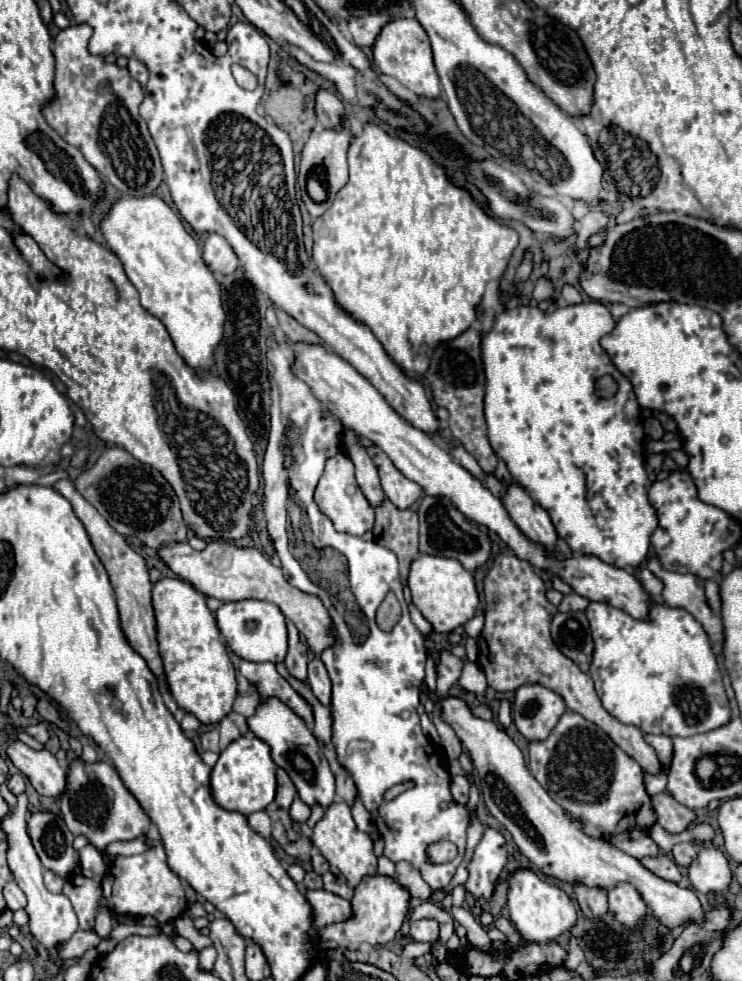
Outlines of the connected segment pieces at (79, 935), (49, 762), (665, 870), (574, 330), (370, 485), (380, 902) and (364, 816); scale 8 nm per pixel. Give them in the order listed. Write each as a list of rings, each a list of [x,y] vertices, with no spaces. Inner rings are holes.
[[[78,930],[78,932],[74,932],[72,940],[60,948],[60,954],[66,960],[74,958],[74,956],[82,956],[88,950],[98,948],[98,944],[104,942],[104,940],[108,940],[108,936],[102,938],[102,936],[94,934],[94,930]]]
[[[8,740],[6,748],[12,764],[28,776],[38,794],[56,798],[66,788],[66,770],[48,750],[34,750],[20,740]]]
[[[660,854],[660,856],[656,856],[656,858],[642,858],[640,862],[642,862],[650,872],[654,872],[656,876],[660,876],[660,878],[664,878],[664,880],[668,880],[668,882],[680,882],[680,878],[682,878],[682,874],[680,874],[676,862],[674,862],[670,856],[666,856],[666,854]]]
[[[594,300],[556,308],[556,312],[552,312],[548,316],[544,312],[540,312],[538,308],[530,308],[530,306],[516,306],[512,310],[504,310],[502,314],[496,316],[492,332],[482,336],[482,360],[484,360],[484,372],[486,372],[484,412],[486,412],[488,440],[492,444],[492,450],[496,452],[498,458],[502,458],[506,462],[514,482],[520,484],[530,494],[530,498],[534,498],[534,502],[538,502],[538,506],[542,506],[550,514],[558,536],[572,548],[572,552],[598,556],[600,560],[608,562],[612,566],[618,566],[618,568],[638,568],[648,556],[650,536],[658,526],[658,516],[654,514],[654,508],[648,502],[648,488],[652,482],[648,480],[648,474],[644,470],[644,426],[640,422],[640,406],[638,406],[634,388],[630,386],[630,380],[612,364],[606,350],[600,346],[600,338],[604,334],[608,334],[610,330],[614,330],[614,326],[616,326],[616,322],[610,314],[610,308],[606,304],[594,302]],[[604,374],[614,376],[618,382],[618,392],[612,398],[598,398],[594,392],[596,380]]]
[[[346,430],[344,436],[346,436],[346,446],[348,446],[348,458],[356,466],[358,486],[364,492],[370,506],[376,508],[376,506],[380,506],[384,502],[384,490],[380,486],[378,468],[374,466],[372,458],[366,454],[366,448],[356,440],[356,434],[352,430]]]
[[[366,876],[354,890],[354,898],[350,900],[352,916],[346,922],[336,922],[334,926],[326,926],[322,930],[314,930],[316,938],[316,952],[330,952],[330,950],[358,950],[362,942],[372,946],[388,944],[400,930],[406,914],[408,914],[408,900],[410,894],[388,876]]]
[[[356,800],[354,802],[354,806],[352,806],[352,816],[354,816],[354,822],[356,822],[356,826],[362,830],[362,832],[366,832],[374,842],[378,840],[378,836],[376,836],[376,826],[374,826],[374,822],[370,820],[370,814],[368,814],[368,810],[362,806],[362,802],[360,800]]]

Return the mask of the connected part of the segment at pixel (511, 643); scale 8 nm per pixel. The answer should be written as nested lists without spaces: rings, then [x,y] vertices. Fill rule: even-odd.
[[[500,554],[484,580],[484,594],[486,624],[478,638],[476,662],[488,678],[488,686],[498,692],[516,690],[526,684],[542,684],[550,688],[552,692],[562,696],[568,710],[578,712],[586,720],[600,726],[626,754],[630,754],[630,758],[634,758],[642,766],[642,770],[658,774],[658,770],[662,770],[660,760],[656,756],[656,750],[646,744],[642,730],[622,724],[620,720],[610,716],[594,690],[592,678],[554,646],[550,638],[550,622],[558,610],[546,600],[546,586],[534,574],[532,566],[514,554]]]

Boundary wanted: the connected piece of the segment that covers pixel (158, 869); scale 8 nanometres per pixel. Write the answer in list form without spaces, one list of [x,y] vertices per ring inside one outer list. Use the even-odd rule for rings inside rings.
[[[154,842],[154,846],[144,854],[114,856],[102,880],[102,890],[114,914],[126,914],[134,918],[150,914],[156,920],[176,920],[186,910],[182,880],[168,868],[166,852],[158,842]]]

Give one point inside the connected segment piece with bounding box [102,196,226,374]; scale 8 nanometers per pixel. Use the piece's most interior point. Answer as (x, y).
(162, 260)

